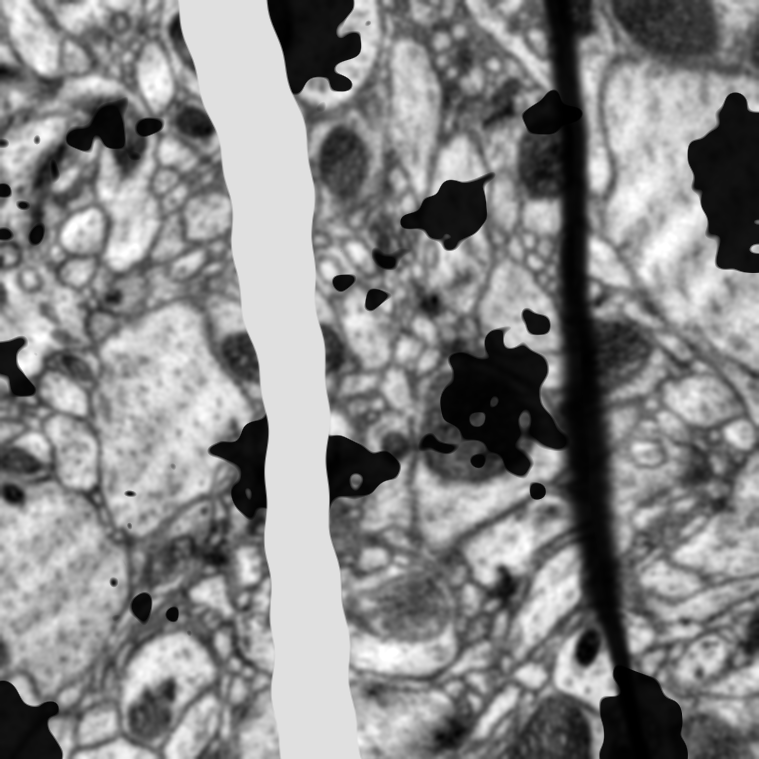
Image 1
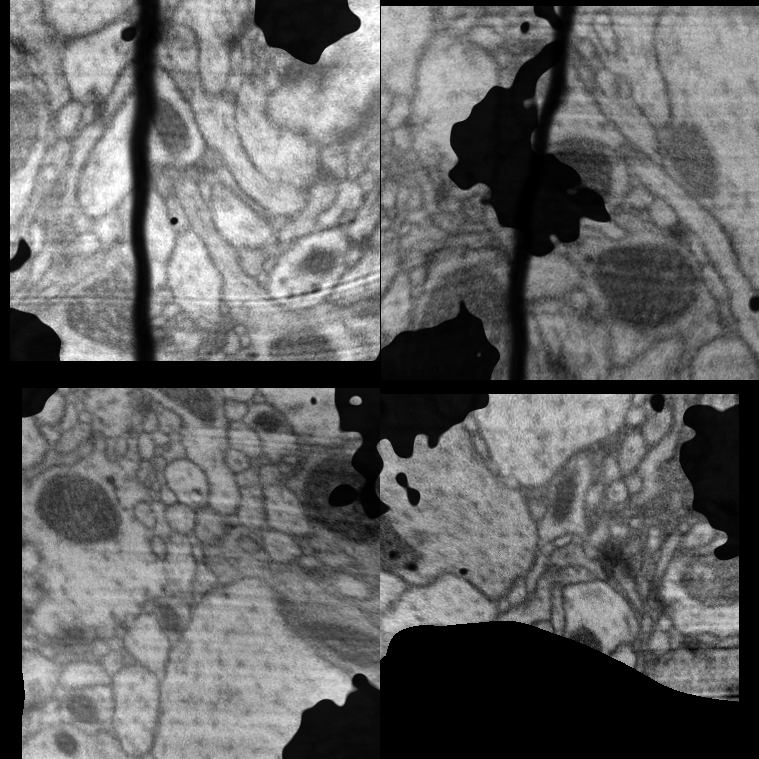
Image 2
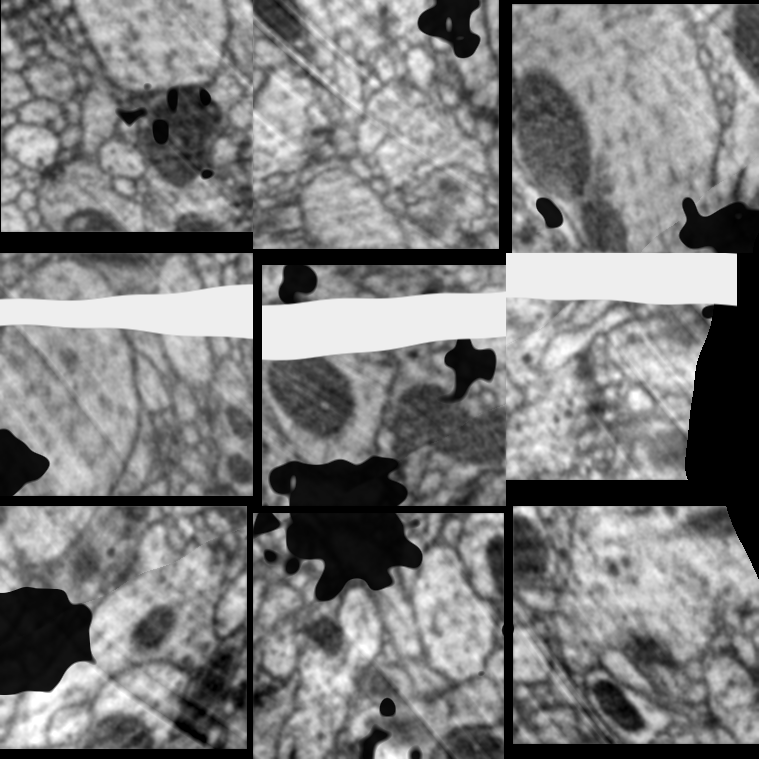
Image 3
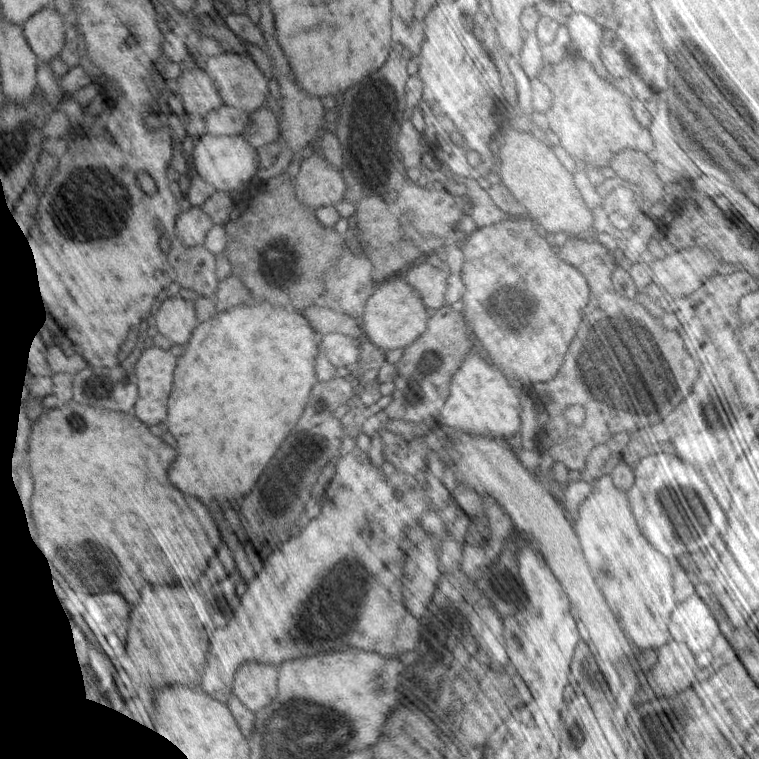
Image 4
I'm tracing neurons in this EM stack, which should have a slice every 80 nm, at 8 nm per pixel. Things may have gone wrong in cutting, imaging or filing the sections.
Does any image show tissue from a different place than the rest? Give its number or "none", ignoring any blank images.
none

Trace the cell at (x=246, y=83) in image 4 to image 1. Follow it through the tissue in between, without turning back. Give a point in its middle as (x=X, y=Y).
(x=173, y=154)

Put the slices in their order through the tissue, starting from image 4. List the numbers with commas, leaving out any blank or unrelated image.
4, 3, 2, 1

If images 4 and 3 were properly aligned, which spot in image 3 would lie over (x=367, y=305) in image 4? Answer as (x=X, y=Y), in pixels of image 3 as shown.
(x=159, y=285)

